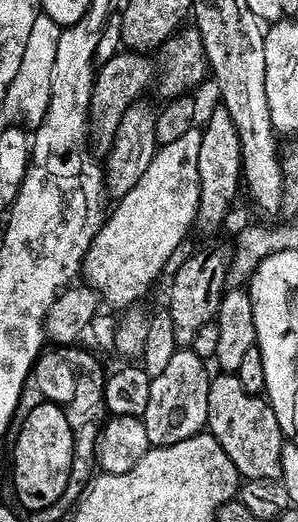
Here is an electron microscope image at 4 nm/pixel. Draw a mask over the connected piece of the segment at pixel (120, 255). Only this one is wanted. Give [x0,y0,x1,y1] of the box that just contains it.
[82,127,202,310]

